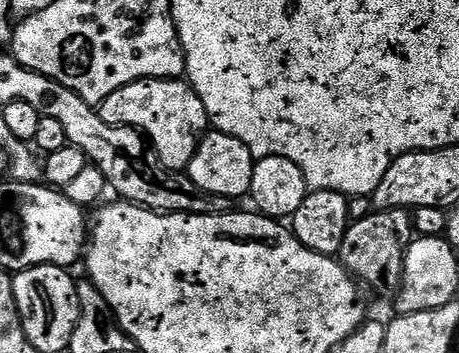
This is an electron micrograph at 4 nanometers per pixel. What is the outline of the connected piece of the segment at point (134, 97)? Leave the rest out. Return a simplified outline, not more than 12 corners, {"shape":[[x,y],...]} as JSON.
{"shape":[[137,79],[99,104],[161,164],[188,168],[211,127],[181,79]]}

